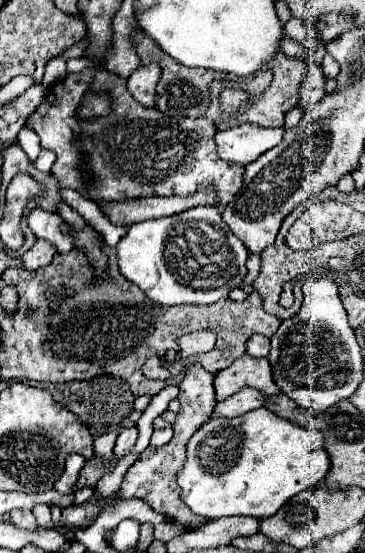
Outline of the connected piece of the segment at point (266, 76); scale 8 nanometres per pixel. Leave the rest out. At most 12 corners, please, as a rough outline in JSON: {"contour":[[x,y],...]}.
{"contour":[[272,71],[254,75],[244,81],[244,91],[258,95],[266,91],[272,79]]}

